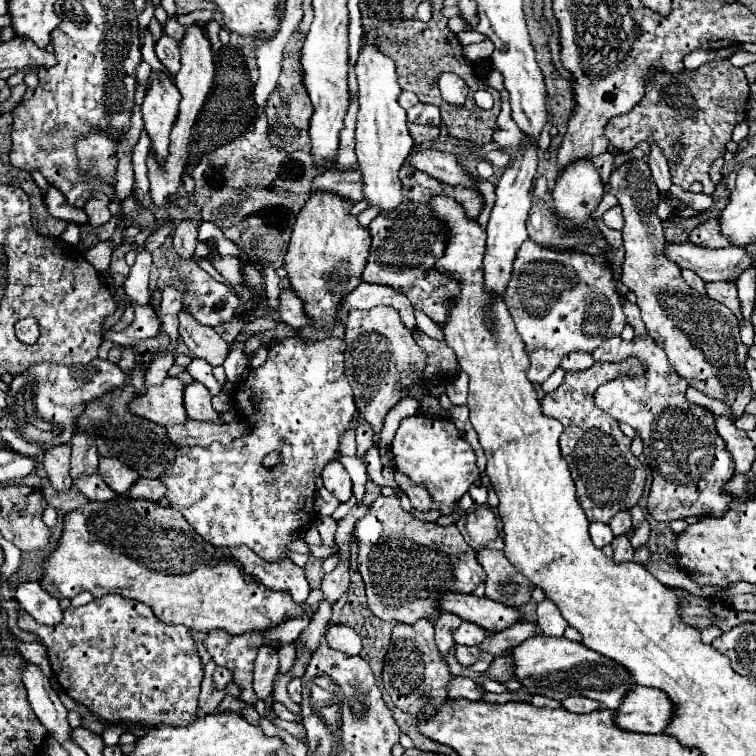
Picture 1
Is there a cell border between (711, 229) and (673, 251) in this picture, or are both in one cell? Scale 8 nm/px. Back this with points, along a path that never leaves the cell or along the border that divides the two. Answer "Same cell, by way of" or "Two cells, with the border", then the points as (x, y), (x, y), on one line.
Two cells, with the border (689, 242), (694, 243), (695, 245), (699, 245), (700, 247), (706, 247), (706, 249), (727, 249), (727, 247), (733, 246)

